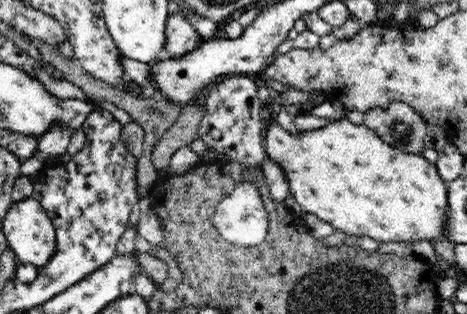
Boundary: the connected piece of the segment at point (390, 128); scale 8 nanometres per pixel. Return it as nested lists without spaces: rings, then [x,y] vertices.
[[[391,102],[387,107],[377,107],[365,113],[362,123],[375,131],[391,147],[409,154],[423,154],[423,139],[427,134],[425,119],[409,104],[403,102]]]

